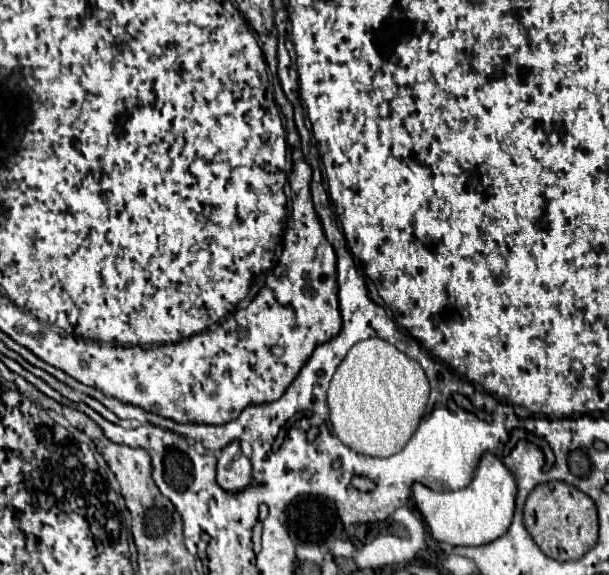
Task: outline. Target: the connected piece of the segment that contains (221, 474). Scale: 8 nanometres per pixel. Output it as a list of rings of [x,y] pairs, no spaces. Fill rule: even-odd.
[[[233,440],[227,444],[217,462],[217,482],[221,488],[227,492],[239,492],[251,484],[251,462],[249,458],[241,452],[239,442]]]

